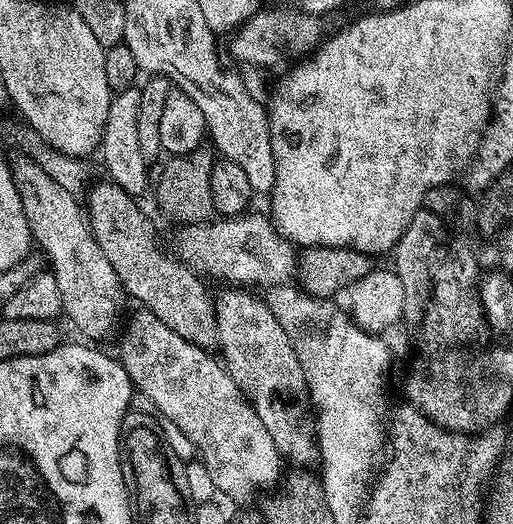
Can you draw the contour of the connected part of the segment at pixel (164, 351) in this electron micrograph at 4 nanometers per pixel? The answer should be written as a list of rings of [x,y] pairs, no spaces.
[[[138,309],[132,319],[129,321],[126,331],[122,335],[120,341],[120,353],[118,352],[118,360],[126,370],[128,378],[133,383],[133,388],[140,394],[140,392],[148,399],[150,399],[153,405],[156,407],[155,412],[161,417],[166,417],[194,446],[197,447],[199,453],[198,459],[206,467],[206,471],[209,472],[210,479],[214,482],[214,487],[219,494],[226,494],[232,499],[246,499],[254,491],[255,487],[266,487],[268,485],[275,486],[281,478],[280,465],[282,466],[282,458],[280,452],[277,451],[277,447],[274,445],[273,439],[270,438],[270,433],[266,430],[266,425],[262,423],[262,419],[258,418],[257,412],[253,410],[252,405],[248,403],[247,398],[234,383],[234,379],[229,375],[227,369],[223,364],[215,357],[210,357],[209,353],[203,346],[198,346],[192,341],[188,341],[186,338],[178,335],[172,328],[166,327],[166,323],[163,323],[156,315],[145,309]]]

